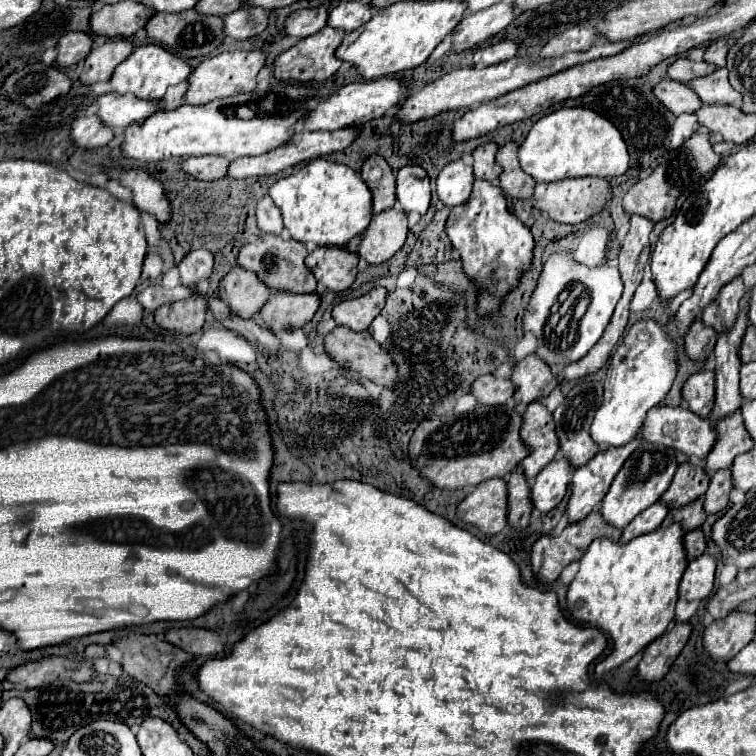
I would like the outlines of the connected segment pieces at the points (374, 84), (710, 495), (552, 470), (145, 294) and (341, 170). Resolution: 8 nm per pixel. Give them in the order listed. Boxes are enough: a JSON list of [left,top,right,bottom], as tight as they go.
[[303,77,409,131],[705,469,733,515],[531,457,575,513],[137,285,191,311],[269,159,371,247]]

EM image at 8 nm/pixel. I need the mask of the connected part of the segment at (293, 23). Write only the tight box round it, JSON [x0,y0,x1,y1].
[285,7,329,37]

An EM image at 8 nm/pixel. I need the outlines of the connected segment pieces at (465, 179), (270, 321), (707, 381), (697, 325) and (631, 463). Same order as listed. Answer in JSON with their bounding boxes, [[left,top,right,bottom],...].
[[437,159,473,207],[259,291,321,333],[683,369,715,417],[685,319,717,359],[601,441,677,529]]

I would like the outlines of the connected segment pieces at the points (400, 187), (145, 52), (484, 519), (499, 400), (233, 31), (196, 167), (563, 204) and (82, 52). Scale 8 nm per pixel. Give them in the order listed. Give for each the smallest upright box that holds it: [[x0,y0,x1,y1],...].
[[397,165,431,215],[111,43,193,99],[457,479,507,535],[471,373,515,405],[225,7,269,39],[183,155,229,181],[531,177,611,223],[57,31,93,67]]

